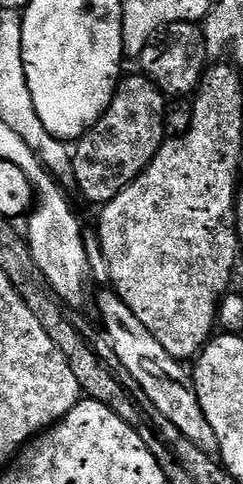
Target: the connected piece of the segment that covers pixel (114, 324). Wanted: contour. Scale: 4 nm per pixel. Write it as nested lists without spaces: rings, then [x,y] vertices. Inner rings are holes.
[[[105,288],[96,298],[96,310],[100,313],[98,317],[99,325],[102,327],[102,333],[107,338],[110,345],[114,348],[114,356],[122,360],[126,372],[142,384],[142,392],[154,400],[154,408],[190,440],[190,444],[198,444],[202,452],[215,455],[219,451],[218,436],[214,436],[214,428],[210,428],[210,420],[206,420],[206,412],[202,412],[202,404],[198,404],[196,388],[192,384],[189,371],[184,371],[185,363],[181,359],[170,356],[158,340],[154,340],[152,333],[130,312],[130,308],[123,300],[116,295],[115,290]]]

